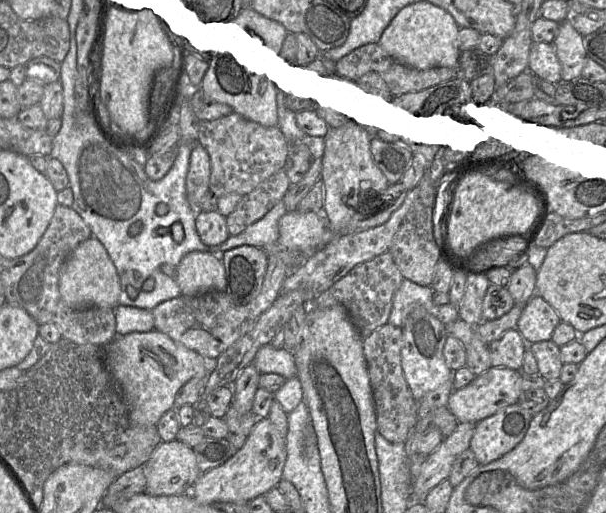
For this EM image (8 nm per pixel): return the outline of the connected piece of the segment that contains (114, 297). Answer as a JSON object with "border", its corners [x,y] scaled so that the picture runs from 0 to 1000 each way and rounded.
{"border":[[[155,460],[134,472],[104,513],[97,536],[97,569],[111,596],[120,602],[196,595],[198,544],[172,478]]]}

